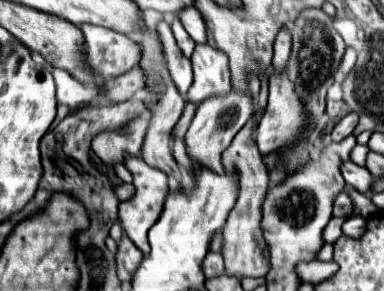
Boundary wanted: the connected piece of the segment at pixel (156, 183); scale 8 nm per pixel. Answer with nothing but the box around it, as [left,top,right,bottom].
[119,154,169,254]

